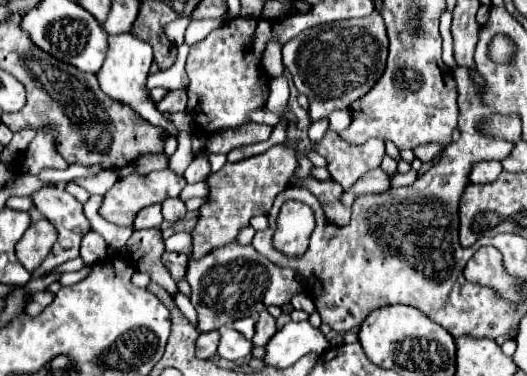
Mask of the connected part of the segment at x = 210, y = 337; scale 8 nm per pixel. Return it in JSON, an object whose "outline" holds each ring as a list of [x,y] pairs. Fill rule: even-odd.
{"outline":[[[220,331],[200,333],[200,337],[196,341],[196,355],[198,355],[198,359],[214,357],[216,351],[218,351],[218,339],[220,339]]]}

